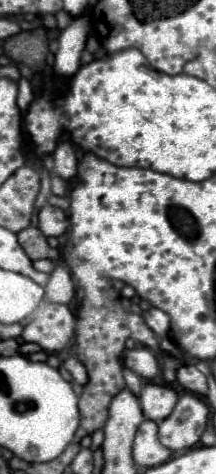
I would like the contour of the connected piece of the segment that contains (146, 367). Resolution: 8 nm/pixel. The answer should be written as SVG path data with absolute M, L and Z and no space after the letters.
M144 346L125 350L124 365L142 379L152 379L158 373L159 362L155 354Z

